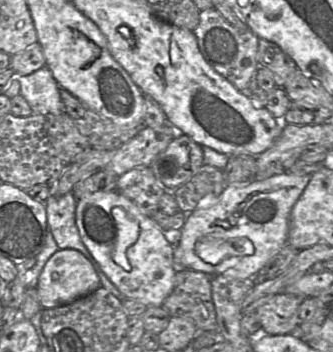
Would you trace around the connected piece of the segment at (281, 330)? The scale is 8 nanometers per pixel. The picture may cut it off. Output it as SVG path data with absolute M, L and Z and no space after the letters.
M280 293L256 309L262 329L268 335L291 334L300 324L298 314L302 298Z

